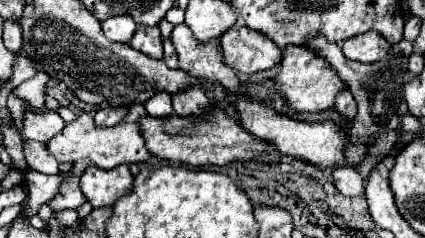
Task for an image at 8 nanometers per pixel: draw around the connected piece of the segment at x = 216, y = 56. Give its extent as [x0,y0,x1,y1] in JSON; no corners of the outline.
[172,25,240,93]

